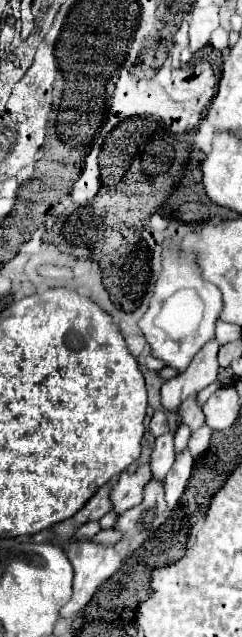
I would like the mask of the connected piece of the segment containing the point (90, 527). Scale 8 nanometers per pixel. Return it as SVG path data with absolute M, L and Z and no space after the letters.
M85 522L77 532L75 532L75 540L85 540L85 538L93 538L99 532L99 522Z

